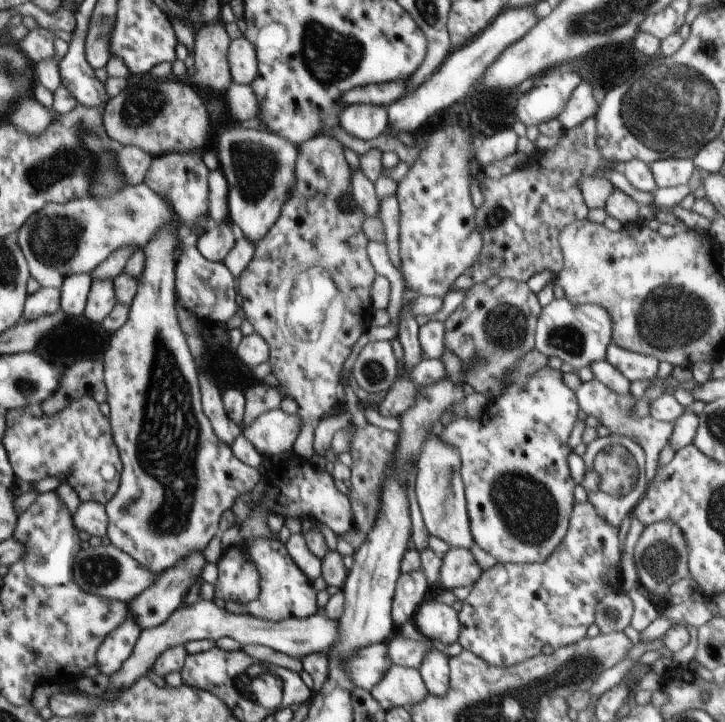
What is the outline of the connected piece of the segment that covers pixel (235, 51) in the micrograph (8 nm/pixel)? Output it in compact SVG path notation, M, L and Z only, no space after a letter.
M245 37L231 40L227 60L232 83L251 85L257 78L257 55L254 46Z

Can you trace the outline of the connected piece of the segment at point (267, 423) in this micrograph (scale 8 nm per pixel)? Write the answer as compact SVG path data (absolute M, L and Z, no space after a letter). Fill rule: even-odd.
M272 408L258 415L248 428L243 429L243 434L260 455L272 459L293 451L301 428L302 420L298 414L288 414Z

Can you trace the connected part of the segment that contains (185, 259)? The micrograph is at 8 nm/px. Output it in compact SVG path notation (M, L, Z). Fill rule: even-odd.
M197 246L184 247L175 267L175 290L180 304L186 310L192 310L198 318L214 320L224 326L230 318L240 313L236 304L236 284L234 276L223 262L211 262L200 254Z

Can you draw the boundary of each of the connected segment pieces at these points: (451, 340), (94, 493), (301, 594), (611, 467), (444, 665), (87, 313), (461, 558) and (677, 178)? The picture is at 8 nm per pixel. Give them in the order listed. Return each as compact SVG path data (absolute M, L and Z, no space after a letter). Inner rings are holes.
M503 277L500 283L494 288L488 288L484 283L472 286L466 292L464 302L450 314L445 321L445 350L454 352L460 358L461 364L466 364L466 385L467 388L484 395L487 401L498 398L498 394L504 388L504 378L508 374L508 370L512 370L516 366L516 362L535 349L535 331L540 315L541 305L539 304L537 294L530 291L526 283L517 282L510 278ZM478 356L478 366L472 370L472 366L468 366L470 362L474 362L474 358Z
M82 396L70 400L70 404L56 414L33 416L22 408L4 411L4 418L6 418L6 432L4 432L2 444L5 450L9 451L10 463L13 464L18 479L30 484L46 477L58 478L61 483L74 488L81 502L95 501L105 506L114 497L120 486L121 454L117 444L114 443L110 420L100 412L99 403L94 398Z
M263 537L251 538L247 542L250 560L254 562L260 576L260 594L258 594L258 598L250 600L246 604L236 603L232 600L226 601L225 609L228 612L246 613L265 621L277 623L284 619L305 619L321 611L316 602L317 591L312 588L312 582L306 578L306 574L292 562L285 544L280 543L277 539Z
M609 435L590 442L583 455L586 476L581 486L600 519L609 526L620 527L624 516L632 517L636 504L644 497L649 475L645 467L646 456L638 443L628 438Z
M436 649L424 656L423 663L418 670L430 695L443 697L449 691L449 663L449 656Z
M100 278L93 280L83 315L91 322L101 324L116 306L112 280L100 280Z
M451 548L442 558L438 587L448 591L459 587L471 588L482 572L469 549Z
M666 158L649 165L657 187L676 187L688 185L694 170L692 159Z

